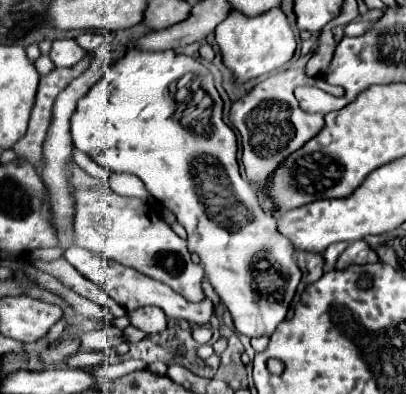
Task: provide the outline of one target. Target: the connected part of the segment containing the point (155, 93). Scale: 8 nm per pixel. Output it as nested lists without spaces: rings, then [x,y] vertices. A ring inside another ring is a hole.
[[[130,51],[130,53],[126,53],[124,59],[120,59],[112,69],[108,69],[106,75],[78,101],[78,107],[76,107],[76,111],[74,111],[74,115],[72,115],[72,141],[74,141],[74,147],[76,147],[78,151],[84,151],[86,155],[90,155],[90,159],[98,161],[102,167],[106,167],[106,169],[110,169],[110,171],[116,171],[116,173],[134,173],[136,177],[140,177],[142,183],[146,185],[148,193],[150,193],[152,197],[156,197],[164,207],[168,207],[170,211],[176,213],[178,223],[182,223],[184,229],[186,229],[186,233],[188,233],[188,251],[192,251],[192,253],[196,253],[196,255],[200,257],[200,263],[204,265],[204,271],[208,273],[208,279],[210,279],[212,287],[214,287],[216,293],[220,295],[222,303],[226,305],[226,309],[230,311],[230,315],[232,315],[232,319],[234,319],[236,329],[238,329],[242,335],[248,335],[248,337],[270,337],[270,335],[274,333],[274,329],[278,327],[278,323],[280,323],[280,321],[286,317],[286,313],[288,313],[288,307],[290,307],[290,303],[292,303],[292,297],[294,297],[294,293],[296,293],[296,287],[298,287],[298,283],[300,283],[302,273],[300,273],[300,269],[298,269],[298,265],[296,265],[296,259],[292,257],[292,255],[294,255],[294,247],[288,243],[288,239],[284,239],[284,237],[276,231],[276,221],[274,221],[274,217],[270,217],[270,215],[260,207],[260,203],[258,203],[258,199],[256,199],[256,195],[254,195],[250,183],[244,181],[244,179],[240,177],[238,163],[236,163],[236,151],[238,151],[238,147],[236,147],[236,135],[234,135],[234,131],[222,121],[222,99],[220,99],[218,91],[214,89],[210,71],[208,71],[202,63],[198,63],[194,57],[188,57],[188,55],[182,55],[182,53],[174,53],[174,51],[162,51],[162,53],[152,53],[152,51],[142,51],[142,53],[140,53],[140,51]],[[198,79],[204,79],[204,89],[206,89],[206,91],[200,87]],[[186,103],[188,103],[188,117],[206,117],[206,113],[208,113],[208,119],[206,119],[206,135],[198,135],[198,133],[186,129],[184,125],[180,125],[180,121],[178,121],[178,117],[182,117],[180,107],[186,105]],[[260,261],[268,261],[268,263],[272,263],[272,265],[268,265],[266,269],[256,269]],[[274,275],[280,277],[280,283],[274,283],[274,281],[272,281]]]

